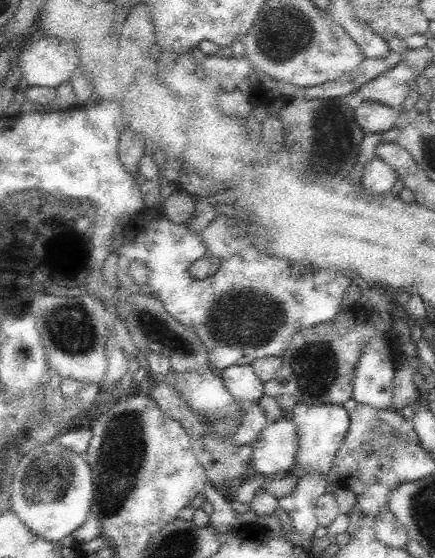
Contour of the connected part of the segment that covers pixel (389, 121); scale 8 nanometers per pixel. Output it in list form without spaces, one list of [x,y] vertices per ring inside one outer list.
[[[365,100],[354,110],[356,123],[361,125],[363,131],[377,133],[379,131],[389,131],[396,127],[401,110],[392,108],[385,103]]]

